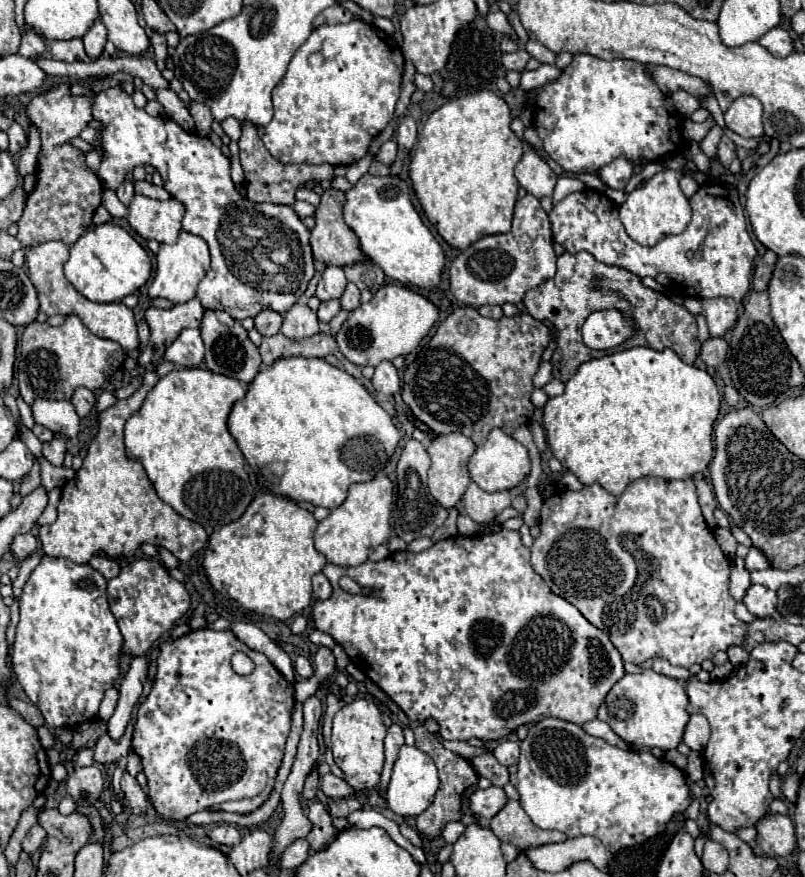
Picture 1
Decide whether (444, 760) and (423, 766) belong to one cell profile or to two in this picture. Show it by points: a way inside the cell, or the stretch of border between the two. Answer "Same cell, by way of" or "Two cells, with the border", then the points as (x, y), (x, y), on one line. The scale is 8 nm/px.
Two cells, with the border (431, 805), (440, 786), (438, 768), (428, 754), (425, 754), (425, 752), (415, 746)

